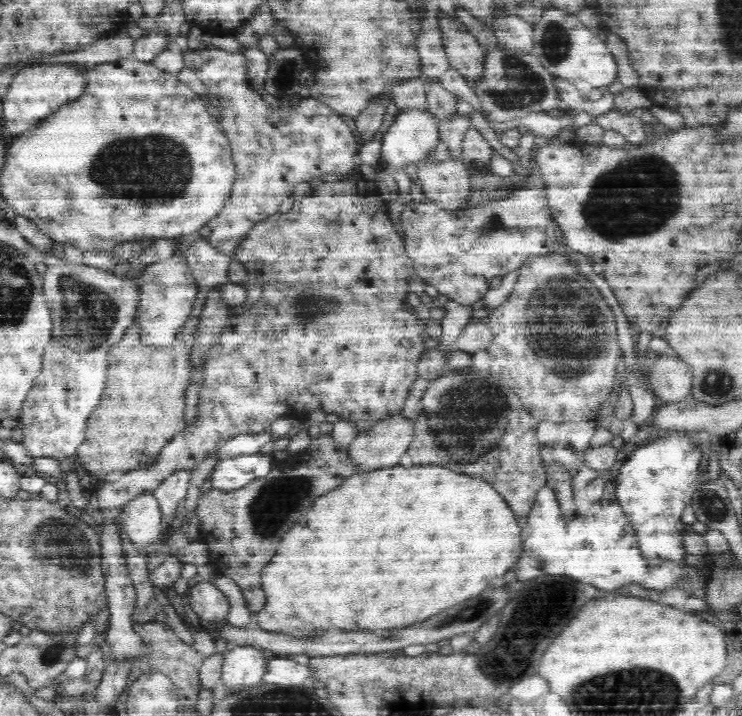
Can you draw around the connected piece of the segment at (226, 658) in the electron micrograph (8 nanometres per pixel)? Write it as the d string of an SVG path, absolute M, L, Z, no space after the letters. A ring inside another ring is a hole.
M240 644L223 653L221 678L231 692L263 680L269 661L261 646Z

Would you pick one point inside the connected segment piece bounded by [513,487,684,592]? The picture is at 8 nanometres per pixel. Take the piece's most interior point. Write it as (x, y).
(601, 549)

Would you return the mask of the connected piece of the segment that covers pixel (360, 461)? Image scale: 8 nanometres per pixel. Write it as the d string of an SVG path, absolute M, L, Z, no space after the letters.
M402 415L393 416L373 426L368 432L359 433L346 449L351 462L361 471L371 472L398 464L403 454L408 452L414 436L414 424Z

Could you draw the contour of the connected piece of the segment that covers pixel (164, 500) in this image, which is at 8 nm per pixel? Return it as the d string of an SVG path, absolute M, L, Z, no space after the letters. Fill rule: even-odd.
M186 469L178 470L174 475L164 478L155 489L154 495L159 503L164 518L174 516L178 510L178 504L186 499L191 476Z

